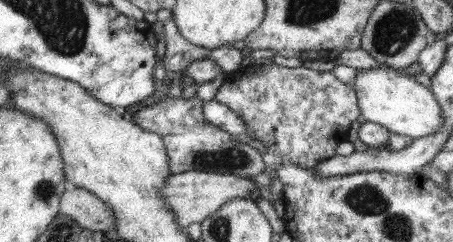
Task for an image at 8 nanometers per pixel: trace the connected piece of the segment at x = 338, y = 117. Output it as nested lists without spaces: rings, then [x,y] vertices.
[[[276,63],[240,67],[222,83],[215,99],[244,121],[247,135],[253,139],[272,169],[279,166],[279,158],[287,158],[302,168],[314,168],[323,160],[337,155],[337,145],[348,141],[348,128],[360,118],[357,91],[352,84],[340,81],[332,71],[316,71],[306,67],[284,67]]]

